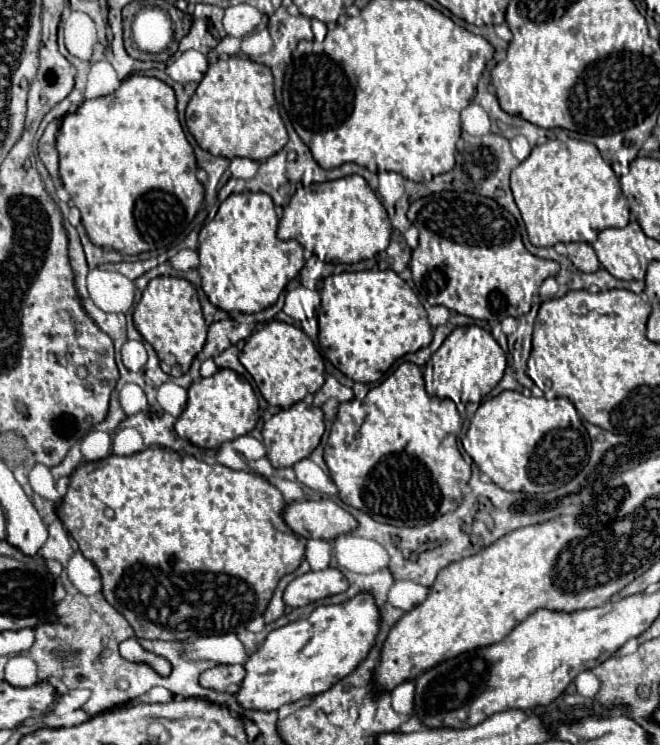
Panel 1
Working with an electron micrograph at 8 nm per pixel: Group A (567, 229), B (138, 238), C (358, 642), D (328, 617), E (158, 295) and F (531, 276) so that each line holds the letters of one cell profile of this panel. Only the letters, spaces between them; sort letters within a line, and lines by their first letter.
A
B
C D
E
F

